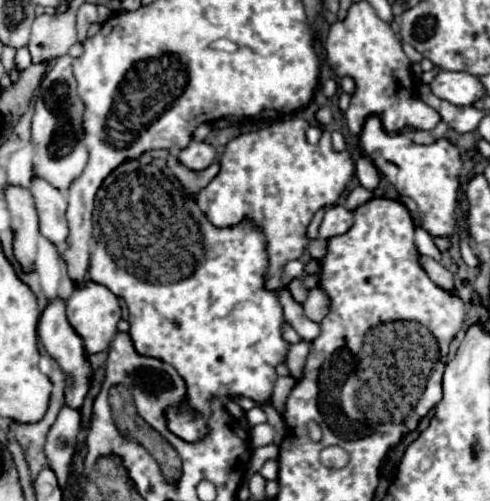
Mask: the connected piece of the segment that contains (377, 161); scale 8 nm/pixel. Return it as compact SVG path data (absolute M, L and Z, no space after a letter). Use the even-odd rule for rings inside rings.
M370 117L362 129L360 143L378 171L396 187L400 195L412 197L422 213L422 229L432 237L452 237L456 233L456 207L460 189L462 155L450 139L438 139L430 145L418 145L400 133L386 133L378 117Z

